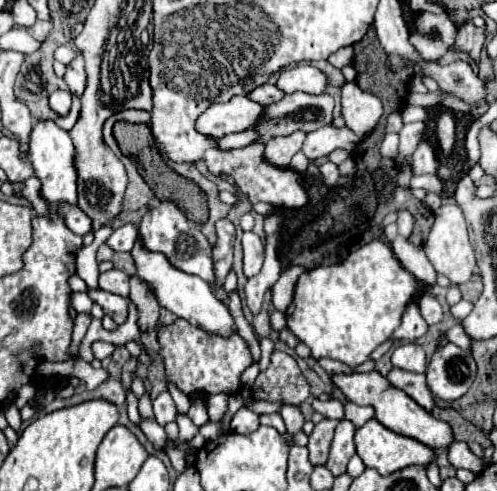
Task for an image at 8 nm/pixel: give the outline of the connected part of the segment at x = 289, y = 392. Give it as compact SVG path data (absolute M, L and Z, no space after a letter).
M273 350L269 368L263 370L253 384L253 396L257 400L301 404L309 398L309 384L293 356L281 350Z

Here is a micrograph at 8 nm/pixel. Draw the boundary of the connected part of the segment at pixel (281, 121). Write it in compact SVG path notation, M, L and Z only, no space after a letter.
M293 92L293 94L285 94L285 98L281 98L281 102L273 102L273 106L265 106L265 112L261 114L259 122L253 126L253 130L257 132L257 138L253 140L259 144L267 144L271 138L277 136L289 136L297 130L303 132L313 132L321 126L331 124L331 112L333 112L333 98L327 94L305 94L305 92Z

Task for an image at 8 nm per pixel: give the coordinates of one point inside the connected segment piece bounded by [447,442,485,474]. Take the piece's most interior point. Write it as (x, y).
(460, 456)

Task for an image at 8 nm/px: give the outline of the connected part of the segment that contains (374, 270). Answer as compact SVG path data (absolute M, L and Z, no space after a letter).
M373 240L369 244L363 244L355 252L347 256L341 264L335 266L317 266L313 270L307 270L299 276L295 284L295 296L291 306L287 308L287 328L311 348L313 358L331 358L339 360L351 368L363 364L369 360L369 354L383 344L395 328L401 324L401 316L411 302L417 288L417 280L411 272L407 272L399 258L393 254L391 246Z

